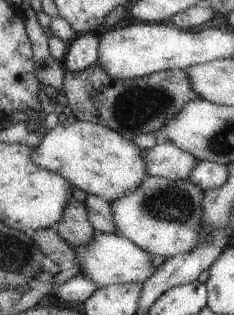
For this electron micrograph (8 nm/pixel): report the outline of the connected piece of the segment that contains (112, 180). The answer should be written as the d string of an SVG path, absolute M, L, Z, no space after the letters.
M76 120L73 123L58 123L35 140L34 159L48 172L55 172L71 181L72 186L84 190L88 195L114 202L126 192L132 192L146 178L146 160L143 150L132 142L132 138L107 125L92 124Z

